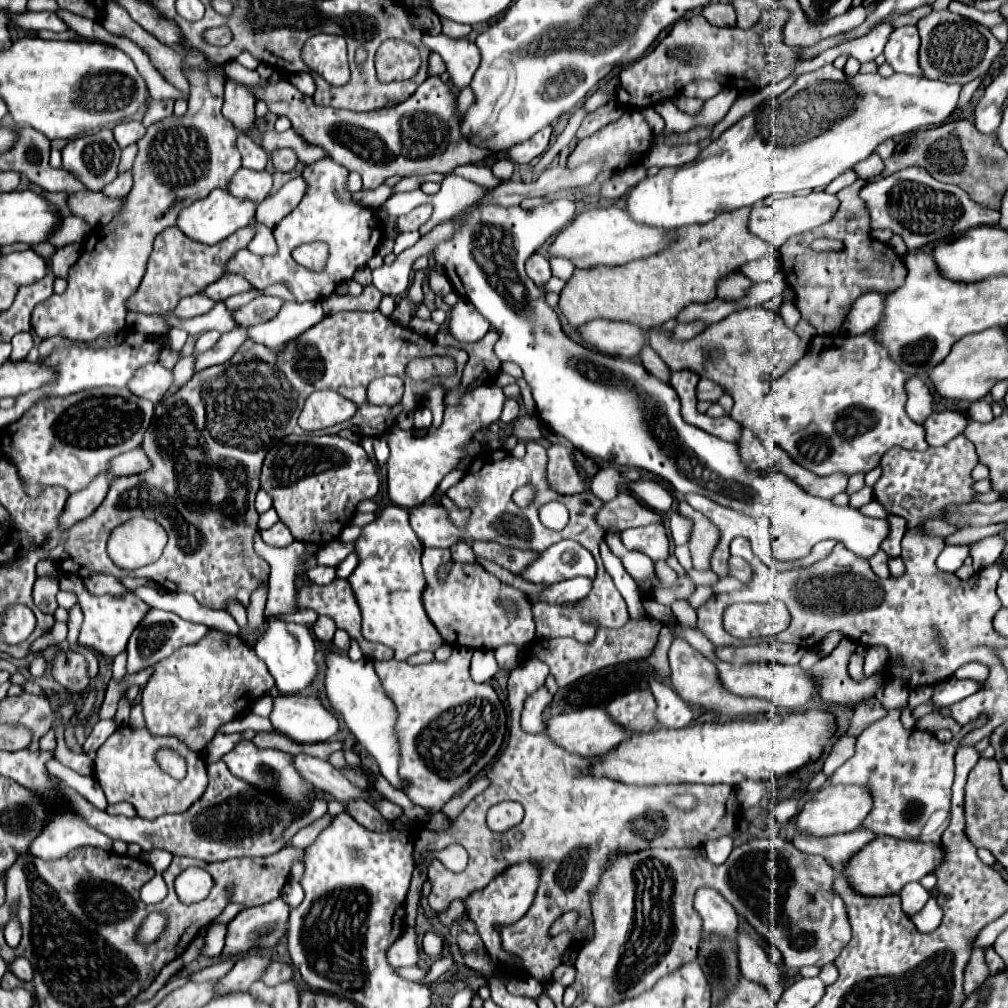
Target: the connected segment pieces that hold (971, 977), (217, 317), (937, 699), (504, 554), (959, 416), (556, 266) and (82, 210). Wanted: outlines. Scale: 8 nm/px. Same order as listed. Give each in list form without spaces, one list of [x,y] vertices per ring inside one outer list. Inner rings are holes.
[[[977,948],[973,950],[967,966],[965,966],[965,994],[971,994],[987,976],[989,976],[989,968],[987,968],[987,962],[985,962],[985,956],[983,956],[983,948]]]
[[[219,302],[211,308],[211,312],[205,312],[193,320],[179,320],[171,315],[163,315],[166,323],[169,326],[169,330],[176,327],[185,330],[187,334],[203,334],[207,330],[217,330],[221,334],[225,332],[231,332],[233,328],[241,328],[242,326],[237,324],[233,320],[233,316],[227,312],[227,308]]]
[[[951,676],[951,678],[947,678],[947,680],[943,680],[941,684],[935,686],[931,702],[937,708],[951,706],[951,704],[975,694],[979,688],[981,688],[981,684],[977,684],[973,680],[955,680],[955,676]]]
[[[481,542],[481,556],[485,556],[485,560],[495,562],[495,564],[499,564],[501,568],[505,568],[509,572],[521,572],[539,554],[517,550],[517,548],[505,548],[505,546],[499,546],[495,542]]]
[[[941,410],[933,412],[927,422],[923,424],[927,430],[927,444],[929,446],[945,446],[949,440],[955,436],[963,434],[967,428],[967,416],[963,412],[953,412],[953,410]]]
[[[551,258],[549,264],[551,264],[553,276],[557,276],[557,278],[561,278],[561,280],[569,280],[571,274],[573,274],[573,270],[575,270],[573,262],[569,262],[569,260],[565,260],[565,258]]]
[[[81,190],[67,196],[67,206],[71,214],[83,216],[83,220],[87,220],[91,226],[109,222],[115,216],[119,204],[121,200],[105,200],[101,192],[95,194],[95,192]]]

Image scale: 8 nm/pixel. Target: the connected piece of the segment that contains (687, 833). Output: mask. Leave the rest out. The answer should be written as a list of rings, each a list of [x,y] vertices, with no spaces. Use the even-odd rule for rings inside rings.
[[[525,654],[523,662],[519,664],[519,668],[515,668],[509,676],[507,682],[507,700],[509,700],[509,708],[511,708],[511,730],[509,730],[509,742],[507,748],[503,750],[503,754],[493,762],[491,770],[487,772],[489,778],[489,786],[477,794],[471,804],[457,816],[449,820],[447,830],[441,832],[433,832],[427,830],[423,824],[415,826],[411,830],[413,836],[413,846],[415,846],[415,864],[423,864],[425,858],[429,856],[429,852],[437,852],[443,850],[449,844],[463,844],[463,848],[469,854],[469,864],[465,868],[465,872],[455,874],[449,872],[439,860],[429,858],[427,860],[427,878],[431,880],[431,908],[433,910],[443,910],[445,906],[449,906],[451,900],[461,900],[463,896],[467,896],[473,890],[481,890],[485,888],[497,874],[501,874],[503,870],[507,870],[513,864],[521,864],[521,862],[531,862],[537,864],[541,870],[539,876],[539,886],[535,892],[535,900],[531,904],[531,908],[527,910],[527,914],[517,920],[515,924],[509,926],[501,926],[497,928],[499,936],[501,936],[501,946],[507,954],[517,956],[519,960],[519,968],[507,968],[505,974],[529,974],[531,978],[535,978],[541,984],[547,984],[553,980],[553,968],[557,968],[561,964],[561,956],[565,954],[565,950],[571,944],[571,938],[567,940],[559,940],[559,938],[551,938],[547,934],[549,926],[553,924],[553,920],[575,908],[575,910],[587,910],[591,912],[591,892],[599,886],[601,880],[601,872],[605,872],[605,868],[609,866],[611,856],[615,854],[629,854],[629,852],[639,852],[639,848],[697,848],[699,844],[705,844],[707,838],[719,838],[719,836],[727,836],[733,830],[733,824],[739,820],[739,808],[735,804],[735,788],[729,784],[715,784],[715,786],[701,786],[701,784],[677,784],[677,786],[629,786],[629,784],[621,784],[621,782],[613,782],[607,778],[595,778],[591,774],[581,774],[577,768],[579,766],[587,766],[589,758],[585,756],[577,756],[577,754],[569,754],[563,748],[557,748],[555,744],[551,744],[547,740],[547,736],[541,734],[525,734],[519,726],[519,716],[523,710],[523,702],[525,696],[529,696],[529,692],[533,694],[539,686],[545,684],[545,678],[549,674],[549,668],[545,662],[541,662],[537,656],[533,654]],[[673,794],[695,794],[699,804],[695,808],[695,812],[675,812],[669,804],[667,798]],[[503,800],[517,800],[523,804],[525,808],[525,818],[521,824],[517,824],[515,828],[497,834],[491,832],[485,824],[485,814],[493,804],[499,804]]]

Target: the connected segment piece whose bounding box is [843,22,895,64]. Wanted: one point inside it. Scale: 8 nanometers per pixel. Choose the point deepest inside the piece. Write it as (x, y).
(868, 47)

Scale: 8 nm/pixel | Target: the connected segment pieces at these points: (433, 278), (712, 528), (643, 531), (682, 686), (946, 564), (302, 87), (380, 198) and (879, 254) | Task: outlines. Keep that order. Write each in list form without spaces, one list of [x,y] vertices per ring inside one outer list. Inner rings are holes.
[[[431,270],[429,274],[427,274],[427,282],[429,282],[429,288],[437,294],[437,296],[445,296],[445,294],[449,294],[453,288],[451,288],[451,284],[449,284],[449,280],[447,280],[447,276],[445,274],[439,274],[437,270]]]
[[[681,502],[677,510],[683,516],[693,520],[693,532],[691,532],[691,540],[689,540],[693,566],[697,570],[711,568],[711,564],[709,564],[711,562],[711,554],[713,554],[713,548],[717,546],[717,540],[721,538],[719,532],[717,532],[717,526],[713,522],[709,522],[707,516],[701,516],[701,512],[691,508],[687,502]]]
[[[651,524],[643,528],[627,528],[621,532],[621,542],[627,550],[637,550],[649,556],[653,562],[663,562],[669,554],[669,542],[663,524]]]
[[[675,638],[671,648],[669,648],[669,664],[671,664],[671,682],[677,694],[689,702],[697,704],[705,710],[725,714],[725,716],[747,716],[747,714],[771,714],[777,708],[769,704],[769,700],[753,700],[753,698],[743,698],[743,696],[733,696],[731,692],[725,692],[721,684],[717,684],[717,668],[713,662],[709,662],[701,652],[689,646],[689,642]]]
[[[945,546],[943,552],[937,556],[937,568],[939,570],[945,570],[945,572],[955,572],[963,562],[965,558],[969,556],[969,546]]]
[[[299,72],[299,74],[291,74],[289,80],[291,80],[303,94],[311,97],[314,95],[316,86],[310,73]]]
[[[379,186],[375,190],[359,190],[357,194],[351,196],[351,200],[363,208],[371,208],[375,210],[377,206],[381,206],[389,196],[389,188],[387,186]]]
[[[857,180],[855,184],[837,192],[841,206],[831,222],[797,234],[779,248],[781,268],[789,288],[795,292],[795,304],[801,312],[801,318],[813,324],[819,336],[837,334],[841,330],[845,314],[861,294],[871,290],[893,292],[903,284],[907,276],[903,258],[899,258],[893,248],[889,248],[889,244],[883,244],[869,236],[869,212],[865,208],[865,202],[859,198],[859,190],[863,184],[863,180]],[[815,234],[827,234],[827,238],[841,240],[843,250],[823,254],[813,252],[809,244],[815,240]]]

